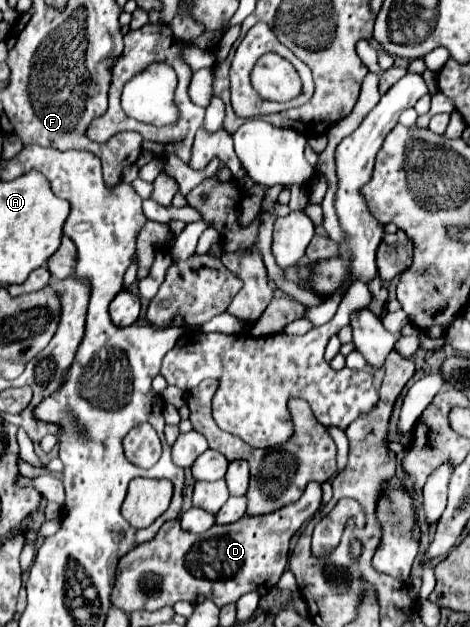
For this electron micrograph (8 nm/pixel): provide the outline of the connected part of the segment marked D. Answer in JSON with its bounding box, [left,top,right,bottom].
[111,483,321,611]

